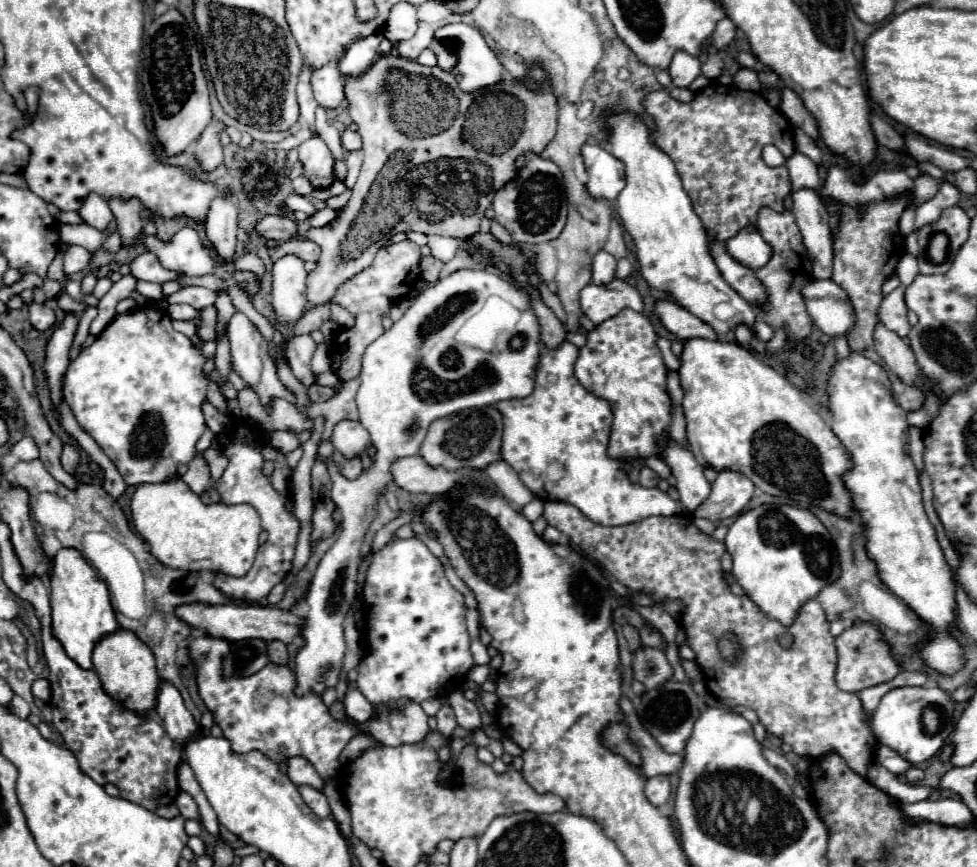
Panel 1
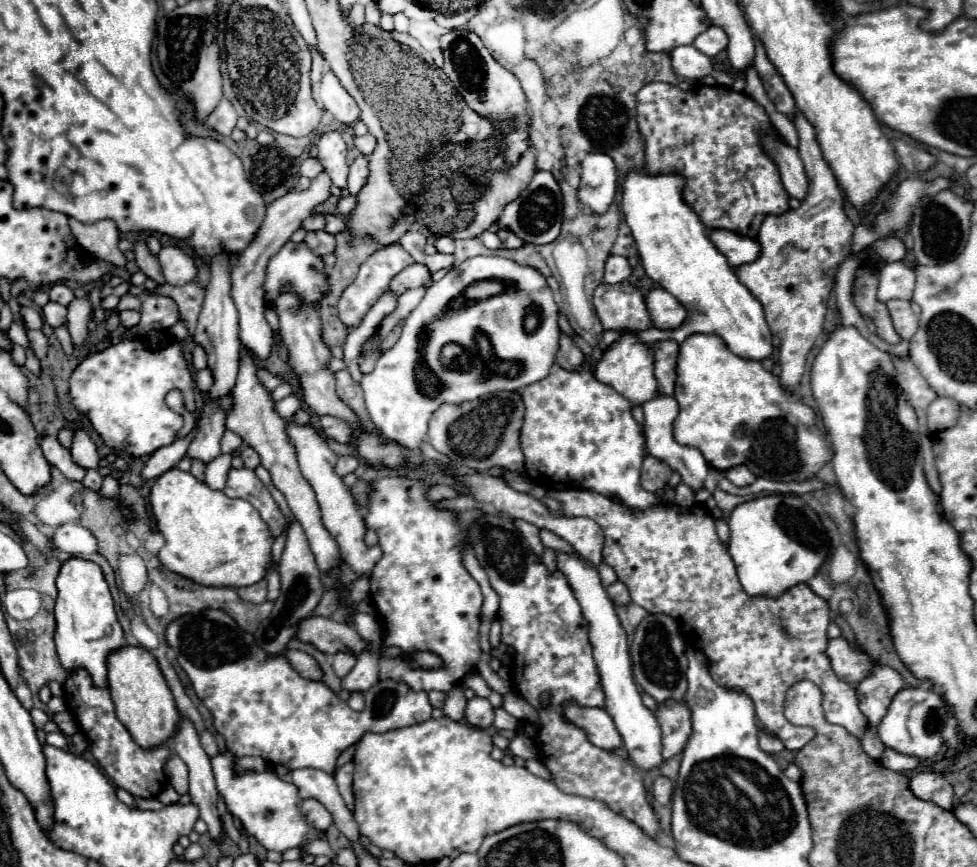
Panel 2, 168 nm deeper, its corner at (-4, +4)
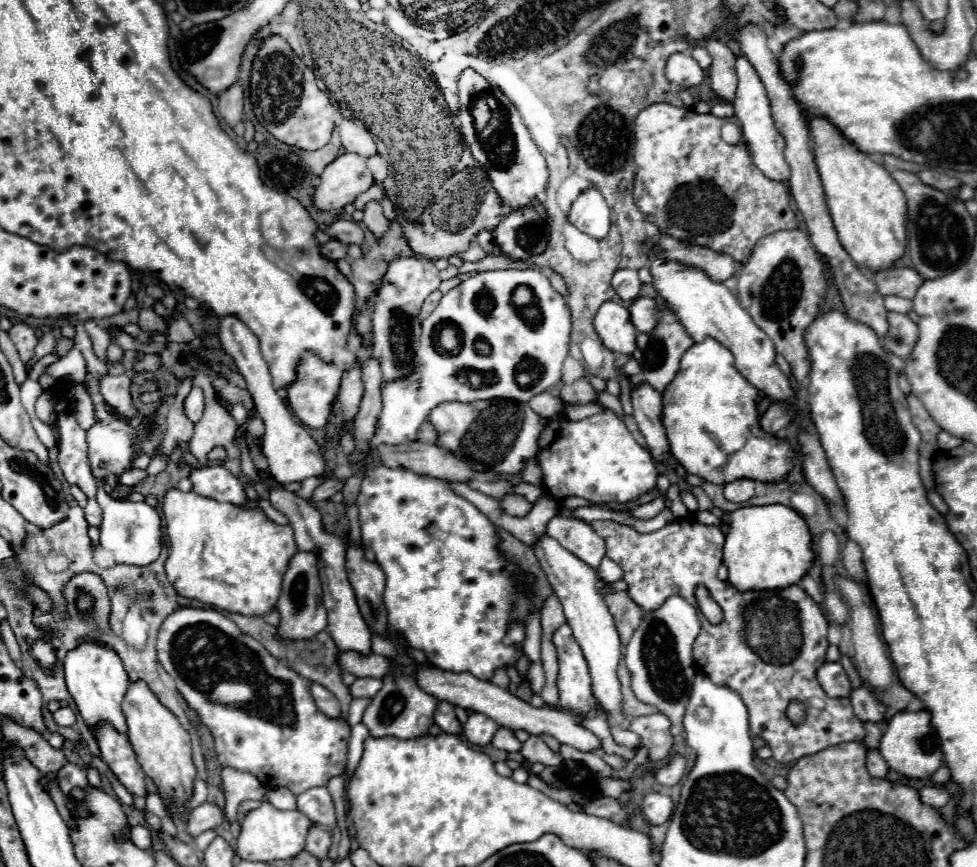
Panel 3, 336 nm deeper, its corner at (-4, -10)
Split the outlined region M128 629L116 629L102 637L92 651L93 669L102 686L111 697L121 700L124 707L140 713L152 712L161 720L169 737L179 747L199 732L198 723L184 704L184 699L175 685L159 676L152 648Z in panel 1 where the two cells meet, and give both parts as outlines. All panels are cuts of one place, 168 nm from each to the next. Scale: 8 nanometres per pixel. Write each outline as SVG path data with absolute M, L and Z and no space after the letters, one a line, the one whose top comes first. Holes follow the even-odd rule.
M116 629L102 637L92 651L93 669L102 686L111 697L121 700L124 707L140 713L154 711L158 691L159 670L156 668L152 648L128 629Z
M162 678L159 679L153 713L161 720L164 730L179 747L199 732L198 723L186 708L178 688Z

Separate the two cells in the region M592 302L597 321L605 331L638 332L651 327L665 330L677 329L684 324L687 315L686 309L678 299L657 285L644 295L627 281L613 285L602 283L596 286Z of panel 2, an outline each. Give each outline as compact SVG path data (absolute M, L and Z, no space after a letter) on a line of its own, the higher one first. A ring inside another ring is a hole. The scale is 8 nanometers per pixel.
M630 282L602 283L594 290L593 310L605 331L643 331L653 327L644 299L644 294Z
M656 285L644 296L653 327L670 330L680 328L680 325L684 324L686 309L666 289Z

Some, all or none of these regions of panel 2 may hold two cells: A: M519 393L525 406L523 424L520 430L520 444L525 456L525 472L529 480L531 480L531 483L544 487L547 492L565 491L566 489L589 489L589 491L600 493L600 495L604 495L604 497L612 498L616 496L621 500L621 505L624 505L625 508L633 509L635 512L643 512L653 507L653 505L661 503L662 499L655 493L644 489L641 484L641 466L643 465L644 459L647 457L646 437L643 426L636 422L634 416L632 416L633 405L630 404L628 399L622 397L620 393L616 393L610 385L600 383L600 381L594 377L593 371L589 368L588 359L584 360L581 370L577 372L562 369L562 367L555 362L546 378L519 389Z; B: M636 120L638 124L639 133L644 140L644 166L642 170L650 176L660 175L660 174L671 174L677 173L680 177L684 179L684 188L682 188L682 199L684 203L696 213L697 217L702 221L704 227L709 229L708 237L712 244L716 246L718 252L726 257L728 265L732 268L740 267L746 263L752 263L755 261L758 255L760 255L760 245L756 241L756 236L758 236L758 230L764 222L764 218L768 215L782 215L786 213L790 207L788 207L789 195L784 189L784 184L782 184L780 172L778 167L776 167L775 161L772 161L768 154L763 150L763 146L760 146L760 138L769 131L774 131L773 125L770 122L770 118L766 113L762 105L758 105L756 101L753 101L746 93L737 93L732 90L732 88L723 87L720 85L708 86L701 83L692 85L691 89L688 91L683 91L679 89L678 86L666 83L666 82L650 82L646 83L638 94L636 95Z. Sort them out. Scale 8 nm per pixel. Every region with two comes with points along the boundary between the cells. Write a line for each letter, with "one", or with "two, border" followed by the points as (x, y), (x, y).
A: one
B: two, border (709, 230), (712, 228), (726, 228), (755, 239)

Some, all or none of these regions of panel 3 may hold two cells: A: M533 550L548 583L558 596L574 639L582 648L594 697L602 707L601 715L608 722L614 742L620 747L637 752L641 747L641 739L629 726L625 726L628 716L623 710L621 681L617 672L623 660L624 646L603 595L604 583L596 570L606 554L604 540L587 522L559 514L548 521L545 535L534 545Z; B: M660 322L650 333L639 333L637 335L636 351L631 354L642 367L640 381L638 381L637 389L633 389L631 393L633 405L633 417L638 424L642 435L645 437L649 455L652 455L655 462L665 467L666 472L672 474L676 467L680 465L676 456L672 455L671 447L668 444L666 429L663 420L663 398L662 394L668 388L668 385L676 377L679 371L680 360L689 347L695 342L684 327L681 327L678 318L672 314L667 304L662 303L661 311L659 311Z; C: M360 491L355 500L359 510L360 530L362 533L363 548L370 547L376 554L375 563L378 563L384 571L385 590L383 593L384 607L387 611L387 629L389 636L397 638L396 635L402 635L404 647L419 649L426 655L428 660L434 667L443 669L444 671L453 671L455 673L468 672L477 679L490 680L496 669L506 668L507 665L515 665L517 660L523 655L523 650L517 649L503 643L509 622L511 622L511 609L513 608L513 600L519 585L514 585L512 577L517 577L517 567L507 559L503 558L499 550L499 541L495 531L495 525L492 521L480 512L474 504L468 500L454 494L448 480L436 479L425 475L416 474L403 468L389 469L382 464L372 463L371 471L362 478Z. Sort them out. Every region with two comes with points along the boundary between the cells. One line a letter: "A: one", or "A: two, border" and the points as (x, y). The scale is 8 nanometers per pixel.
A: two, border (545, 535), (551, 536), (595, 569)
B: two, border (640, 381), (646, 382), (661, 394)
C: one

